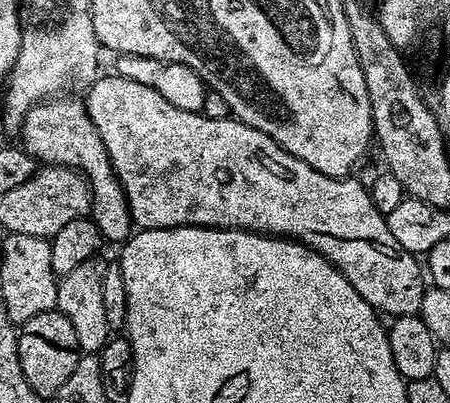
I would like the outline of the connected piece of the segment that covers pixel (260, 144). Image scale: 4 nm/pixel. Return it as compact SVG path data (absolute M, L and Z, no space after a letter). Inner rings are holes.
M117 73L110 74L100 74L99 78L87 88L85 102L87 112L97 129L97 133L101 133L101 139L105 141L109 161L121 181L127 204L131 210L131 222L136 228L148 231L149 229L165 229L166 227L218 227L220 229L257 231L261 235L293 239L296 243L304 243L305 246L312 247L321 257L328 259L349 281L349 285L353 285L353 289L357 289L357 293L361 293L365 302L370 307L375 308L376 312L384 310L395 313L397 316L419 315L422 312L423 275L419 272L418 261L420 260L397 243L396 238L387 228L386 218L373 205L370 190L364 184L362 187L355 180L355 177L334 179L325 173L317 173L317 169L305 165L305 161L301 161L297 157L293 157L293 153L281 149L281 145L277 145L277 141L273 141L273 137L261 133L256 127L240 123L234 117L213 121L198 111L177 109L177 105L169 105L169 101L165 101L165 97L161 97L161 93L157 93L157 89L153 89L149 85L141 85L137 81L129 81Z

